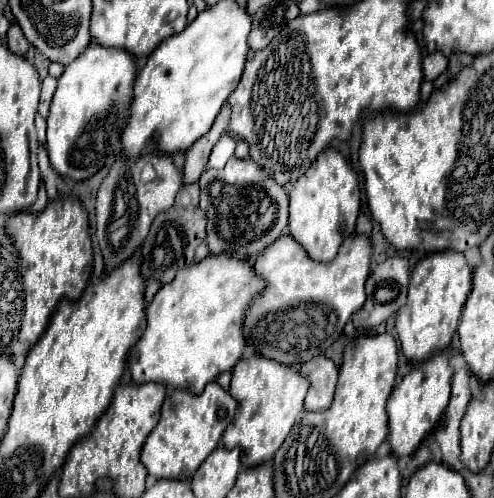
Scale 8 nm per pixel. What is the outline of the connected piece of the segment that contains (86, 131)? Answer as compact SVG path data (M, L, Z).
M91 42L79 58L75 58L69 66L65 66L65 72L59 78L59 84L51 102L51 112L47 118L49 162L59 176L67 176L75 182L85 180L97 174L109 160L113 160L113 156L119 152L121 132L129 116L131 90L133 90L135 76L137 76L137 70L135 70L133 56L129 52L123 52L123 48L103 48L101 44L95 44L95 42Z

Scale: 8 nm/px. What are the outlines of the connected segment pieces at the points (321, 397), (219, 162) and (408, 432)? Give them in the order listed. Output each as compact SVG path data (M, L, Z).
M317 356L299 368L299 374L309 380L309 392L305 398L307 412L321 412L331 406L335 384L339 378L339 368L327 356Z
M223 136L219 142L216 143L212 152L211 160L209 160L209 168L223 168L225 162L233 156L233 150L235 150L235 140L231 136Z
M439 352L427 362L415 366L399 386L395 386L391 398L387 400L387 416L389 416L389 446L391 454L401 458L401 456L411 456L423 438L433 432L437 422L441 420L443 408L447 408L447 400L451 398L451 376L453 368L449 366L449 356L451 352Z

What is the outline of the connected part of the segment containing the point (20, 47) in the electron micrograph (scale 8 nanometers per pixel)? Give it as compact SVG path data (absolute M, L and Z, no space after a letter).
M17 22L11 26L11 30L9 30L9 34L7 34L7 46L9 46L11 52L21 54L21 56L25 56L27 50L29 50L29 42L27 42L27 38L23 36L23 32L21 32L21 28L19 28Z

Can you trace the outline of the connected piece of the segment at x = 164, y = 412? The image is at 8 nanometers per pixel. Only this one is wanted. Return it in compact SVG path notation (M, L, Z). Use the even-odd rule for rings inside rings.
M209 382L199 396L187 390L173 390L163 402L159 424L151 430L141 450L141 462L147 472L155 478L191 478L209 452L217 448L225 428L235 416L235 410L235 398L217 382Z

